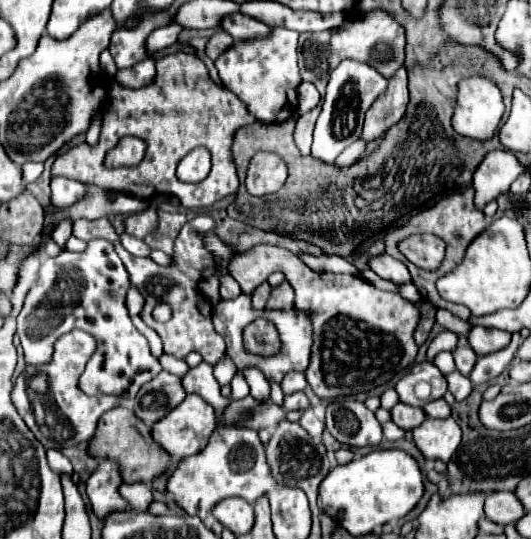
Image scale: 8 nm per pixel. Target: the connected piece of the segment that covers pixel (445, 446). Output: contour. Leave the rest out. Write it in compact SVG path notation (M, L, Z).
M427 417L417 429L413 429L413 441L425 459L429 459L429 461L441 459L443 463L447 463L461 443L461 429L453 417L447 417L447 419L429 419Z

